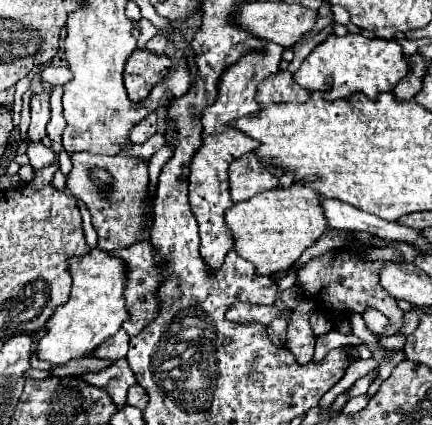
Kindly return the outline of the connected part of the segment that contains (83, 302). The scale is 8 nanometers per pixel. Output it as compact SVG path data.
M93 249L83 257L71 257L69 273L73 279L71 295L65 305L59 305L45 323L43 335L37 339L37 357L49 363L67 363L71 359L93 357L93 351L109 337L113 337L121 323L129 317L123 299L125 265L107 251Z

